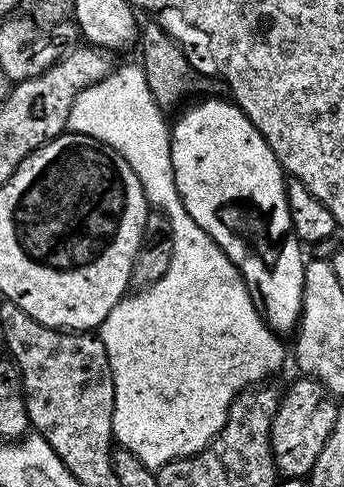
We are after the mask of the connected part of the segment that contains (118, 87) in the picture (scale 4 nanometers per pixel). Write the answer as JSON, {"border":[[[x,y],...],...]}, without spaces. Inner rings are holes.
{"border":[[[133,62],[122,68],[114,67],[110,76],[81,91],[73,100],[68,126],[68,131],[87,134],[123,154],[143,186],[145,199],[169,217],[173,231],[173,253],[167,274],[159,282],[122,298],[99,329],[115,382],[114,441],[135,454],[150,470],[163,467],[169,460],[202,452],[223,430],[233,399],[244,388],[268,381],[265,379],[279,371],[285,360],[282,337],[265,325],[258,301],[251,298],[240,270],[183,206],[171,166],[171,124],[168,119],[165,121],[165,116],[151,94],[151,86],[147,86],[140,63]]]}

